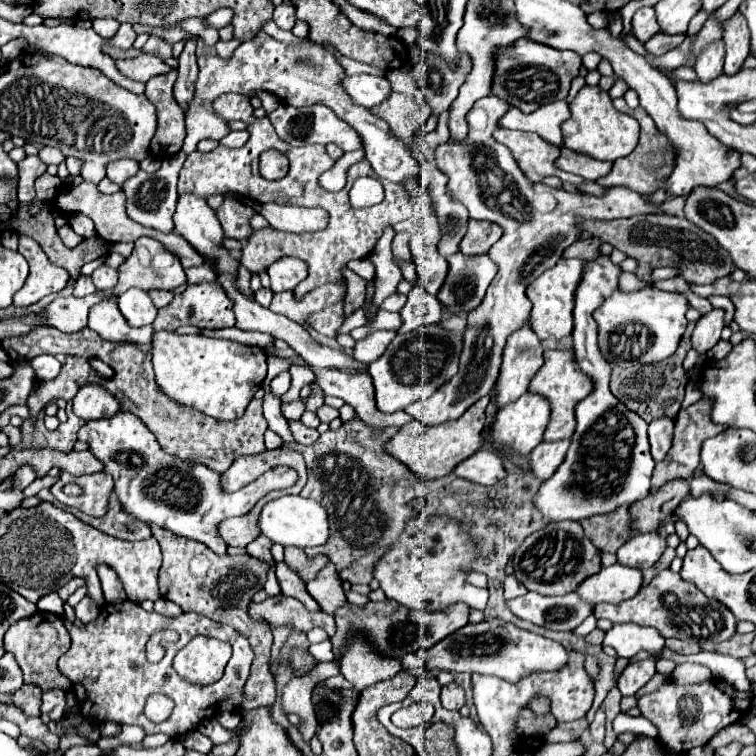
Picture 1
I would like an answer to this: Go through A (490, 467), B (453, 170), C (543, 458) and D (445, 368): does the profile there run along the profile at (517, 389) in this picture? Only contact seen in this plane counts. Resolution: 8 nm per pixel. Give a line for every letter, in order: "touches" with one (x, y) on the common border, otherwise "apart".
A: apart
B: touches (502, 355)
C: apart
D: apart

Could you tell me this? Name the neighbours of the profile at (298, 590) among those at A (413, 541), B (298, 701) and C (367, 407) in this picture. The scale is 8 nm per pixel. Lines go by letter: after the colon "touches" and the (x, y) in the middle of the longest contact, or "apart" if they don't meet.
A: apart
B: apart
C: apart

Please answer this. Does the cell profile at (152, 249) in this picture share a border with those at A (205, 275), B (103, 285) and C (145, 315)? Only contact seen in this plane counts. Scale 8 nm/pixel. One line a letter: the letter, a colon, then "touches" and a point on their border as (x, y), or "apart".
A: touches (186, 275)
B: touches (117, 280)
C: touches (131, 288)

